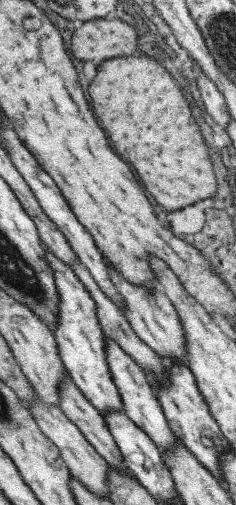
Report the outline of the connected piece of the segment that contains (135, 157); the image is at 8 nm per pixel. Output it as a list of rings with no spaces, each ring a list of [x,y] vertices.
[[[147,56],[101,62],[89,100],[115,150],[135,168],[147,192],[167,210],[181,210],[217,192],[215,172],[191,108],[171,74]]]

